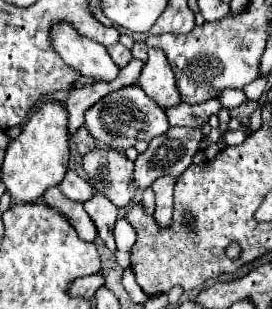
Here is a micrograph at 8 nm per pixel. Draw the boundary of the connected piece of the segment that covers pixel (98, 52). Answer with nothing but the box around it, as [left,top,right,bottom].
[49,21,119,81]

